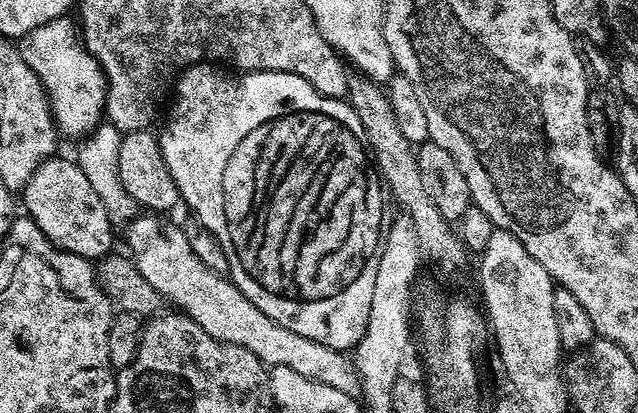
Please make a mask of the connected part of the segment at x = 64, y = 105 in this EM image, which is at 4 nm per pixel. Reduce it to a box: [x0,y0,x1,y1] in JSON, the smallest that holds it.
[17,16,106,138]

